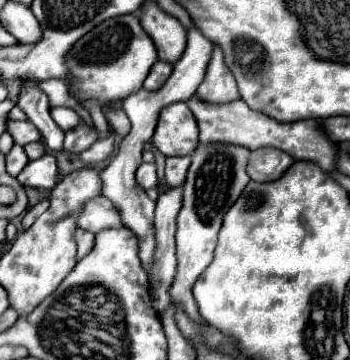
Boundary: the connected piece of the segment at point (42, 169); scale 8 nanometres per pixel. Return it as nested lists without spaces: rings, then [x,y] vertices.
[[[47,153],[37,161],[29,161],[25,169],[17,175],[17,181],[21,185],[29,185],[37,189],[53,189],[59,181],[59,169],[55,157]]]

